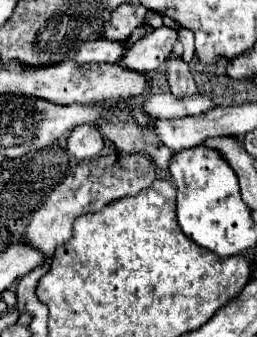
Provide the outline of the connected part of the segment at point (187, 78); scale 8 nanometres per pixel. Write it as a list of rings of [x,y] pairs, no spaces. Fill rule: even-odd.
[[[181,58],[169,60],[167,78],[169,78],[169,90],[175,96],[191,96],[193,92],[199,92],[193,80],[193,74],[189,72],[187,62],[183,62]]]

